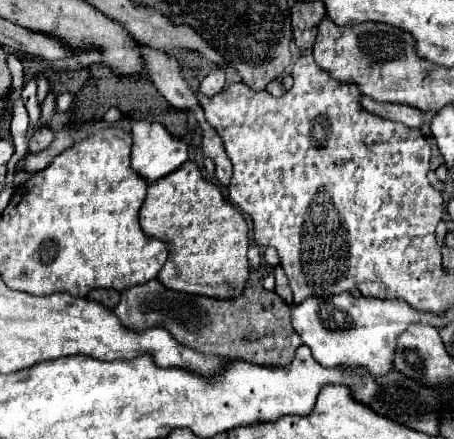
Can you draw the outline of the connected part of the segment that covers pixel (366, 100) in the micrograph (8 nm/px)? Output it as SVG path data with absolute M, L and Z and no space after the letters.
M362 97L362 105L364 105L366 111L376 113L378 117L404 123L404 125L408 125L408 127L412 127L412 129L420 129L420 125L422 125L422 121L424 121L424 113L418 111L416 107L410 107L410 105L378 103L378 101L370 99L370 97Z

